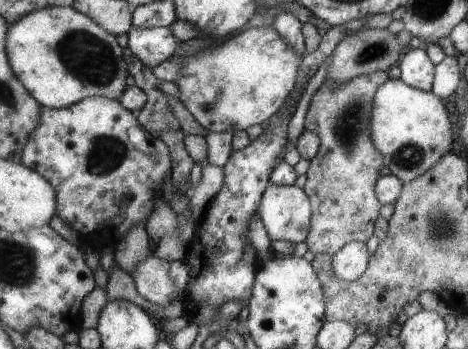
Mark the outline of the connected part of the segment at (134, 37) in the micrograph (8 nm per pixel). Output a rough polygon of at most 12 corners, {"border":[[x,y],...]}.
{"border":[[133,27],[132,53],[147,67],[176,54],[169,28]]}

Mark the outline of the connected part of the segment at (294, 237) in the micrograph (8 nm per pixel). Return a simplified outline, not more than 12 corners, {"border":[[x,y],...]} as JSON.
{"border":[[271,185],[257,216],[270,241],[310,235],[311,200]]}

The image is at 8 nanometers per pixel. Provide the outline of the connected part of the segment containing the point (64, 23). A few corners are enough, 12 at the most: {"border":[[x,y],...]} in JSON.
{"border":[[75,7],[12,23],[8,55],[42,104],[121,99],[118,38]]}

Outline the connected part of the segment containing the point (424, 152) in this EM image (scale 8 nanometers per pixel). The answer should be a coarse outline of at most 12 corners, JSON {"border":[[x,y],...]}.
{"border":[[389,78],[370,134],[403,184],[452,144],[442,99]]}

